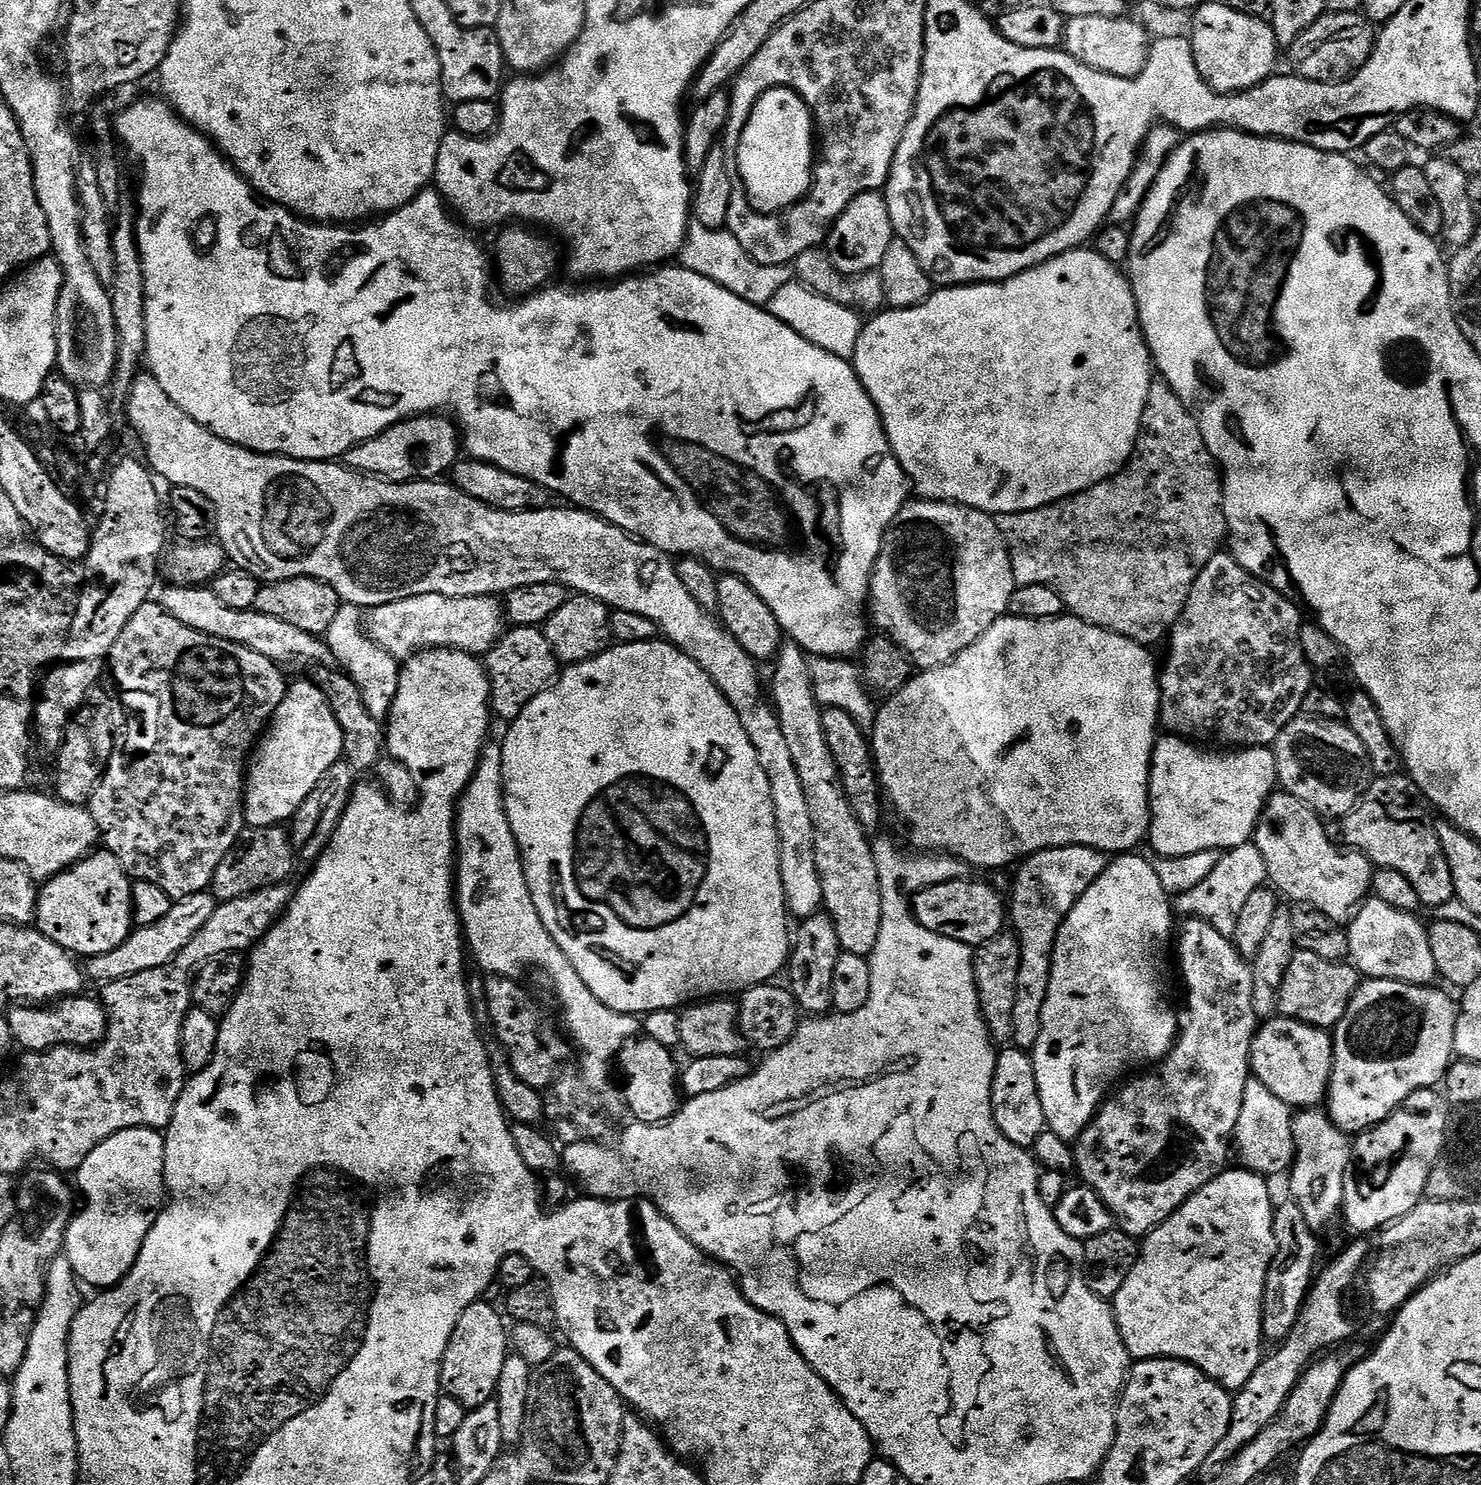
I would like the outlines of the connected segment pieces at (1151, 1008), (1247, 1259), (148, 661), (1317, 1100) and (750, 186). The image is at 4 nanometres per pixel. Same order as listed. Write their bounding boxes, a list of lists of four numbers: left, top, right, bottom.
[[1030,854,1178,1142],[1111,1170,1276,1390],[90,602,286,901],[1250,1015,1334,1110],[734,88,814,214]]

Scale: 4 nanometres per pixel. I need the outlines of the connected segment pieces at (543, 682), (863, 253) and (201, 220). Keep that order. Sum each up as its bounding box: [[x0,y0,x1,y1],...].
[[482,627,558,722],[826,191,893,276],[114,99,910,658]]

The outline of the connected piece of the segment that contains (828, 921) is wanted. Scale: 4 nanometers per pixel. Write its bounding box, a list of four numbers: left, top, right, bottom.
[786,910,842,1018]

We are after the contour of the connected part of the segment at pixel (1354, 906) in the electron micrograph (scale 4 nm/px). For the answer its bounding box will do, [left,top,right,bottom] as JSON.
[1254,790,1374,922]

